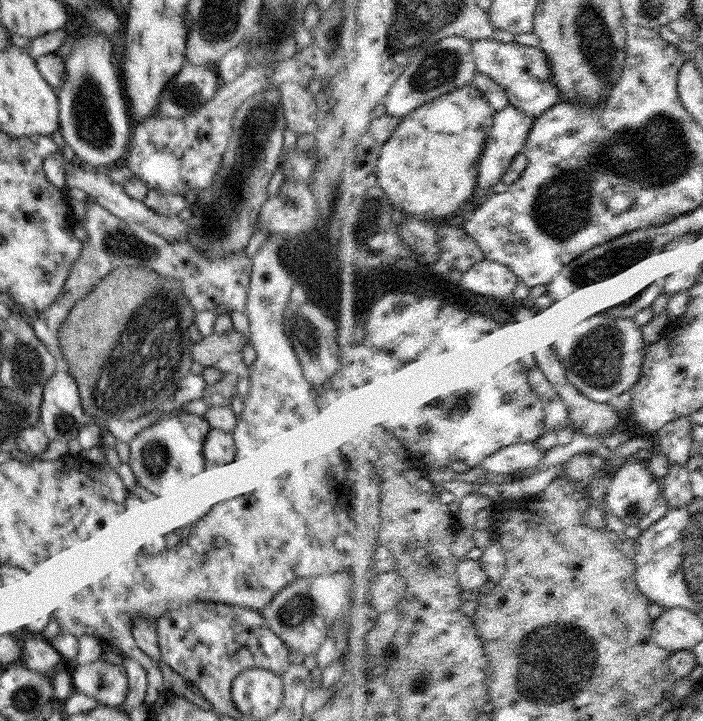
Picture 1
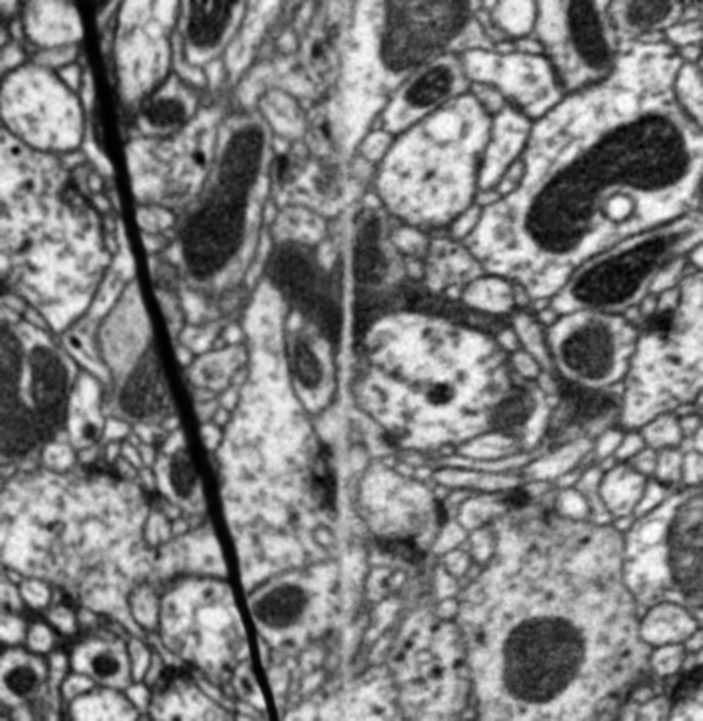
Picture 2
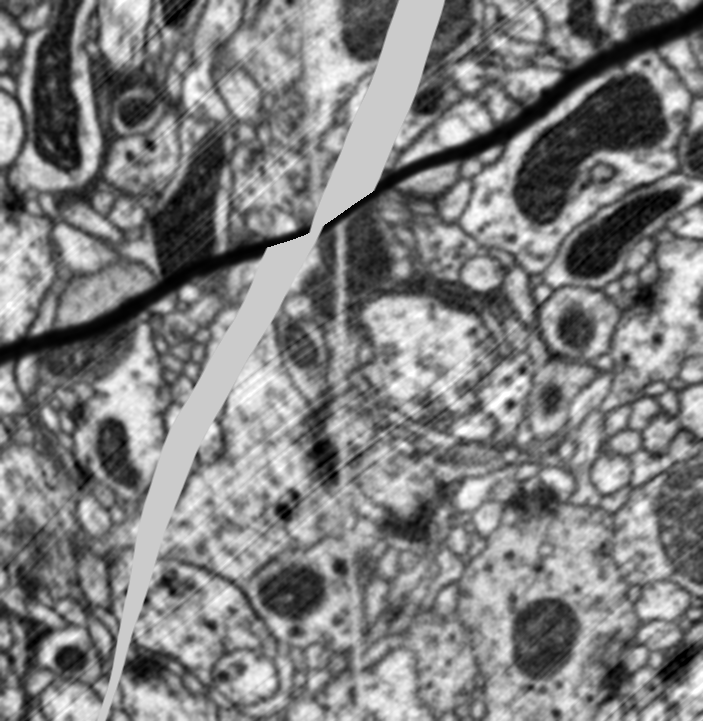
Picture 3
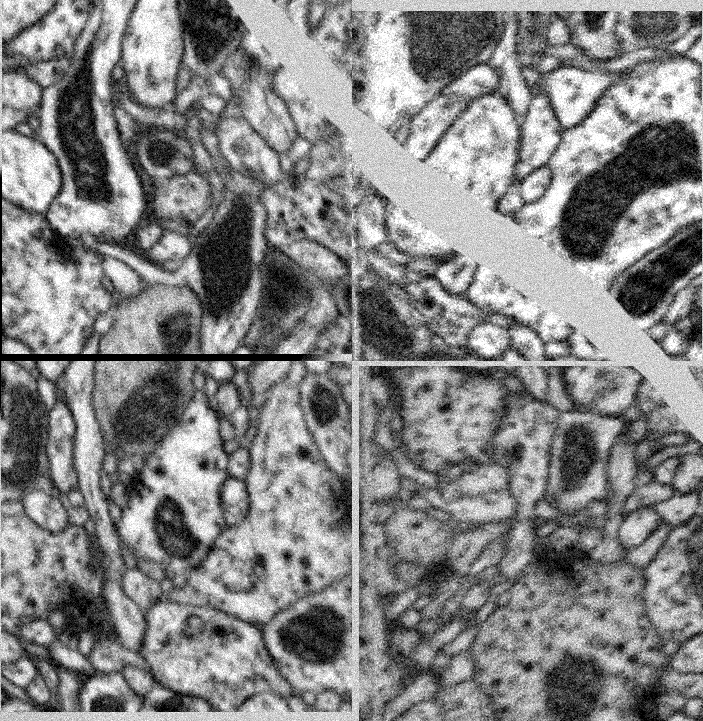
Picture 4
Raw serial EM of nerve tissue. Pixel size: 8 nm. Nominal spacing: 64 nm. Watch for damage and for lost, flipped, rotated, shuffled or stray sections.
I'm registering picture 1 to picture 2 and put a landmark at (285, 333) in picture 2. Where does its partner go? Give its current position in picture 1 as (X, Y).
(285, 314)

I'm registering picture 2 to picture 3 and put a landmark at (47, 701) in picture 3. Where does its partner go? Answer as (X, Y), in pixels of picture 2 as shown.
(77, 708)

